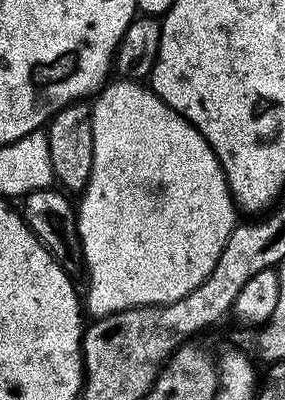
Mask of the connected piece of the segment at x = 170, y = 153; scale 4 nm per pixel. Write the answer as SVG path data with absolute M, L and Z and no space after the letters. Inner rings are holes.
M116 80L116 83L113 81L111 84L105 85L103 89L95 95L94 101L91 103L92 108L92 135L94 136L94 164L92 165L92 171L90 172L90 180L88 181L88 186L83 192L79 195L80 206L75 207L74 210L74 229L76 232L76 237L78 239L78 254L79 257L84 257L84 270L88 273L88 298L86 294L86 310L93 319L105 318L108 314L118 314L123 310L135 310L137 308L164 308L169 304L182 300L183 298L189 297L193 292L191 290L196 290L200 285L202 287L205 285L205 282L208 279L208 276L211 273L211 270L214 268L222 250L225 248L226 240L229 239L230 232L233 230L234 226L237 225L238 215L237 207L232 201L232 193L224 192L222 187L210 184L204 190L188 190L186 187L190 185L190 180L193 178L199 178L200 174L204 174L207 177L213 175L211 163L211 157L214 155L210 144L206 144L206 140L196 131L196 129L190 125L190 123L182 117L181 114L175 114L175 112L164 103L157 94L153 94L151 89L147 85L141 84L136 80ZM114 204L114 206L120 206L116 212L122 212L126 216L132 218L124 218L124 222L107 222L108 209L107 206ZM142 212L144 213L144 220L148 218L150 222L150 228L152 230L142 230ZM201 228L204 231L208 231L209 234L214 234L210 236L210 240L206 244L199 244L197 239L197 232ZM108 232L136 232L136 234L150 234L154 236L154 246L152 250L144 250L140 246L140 240L136 240L136 250L108 250L103 246L104 238Z

